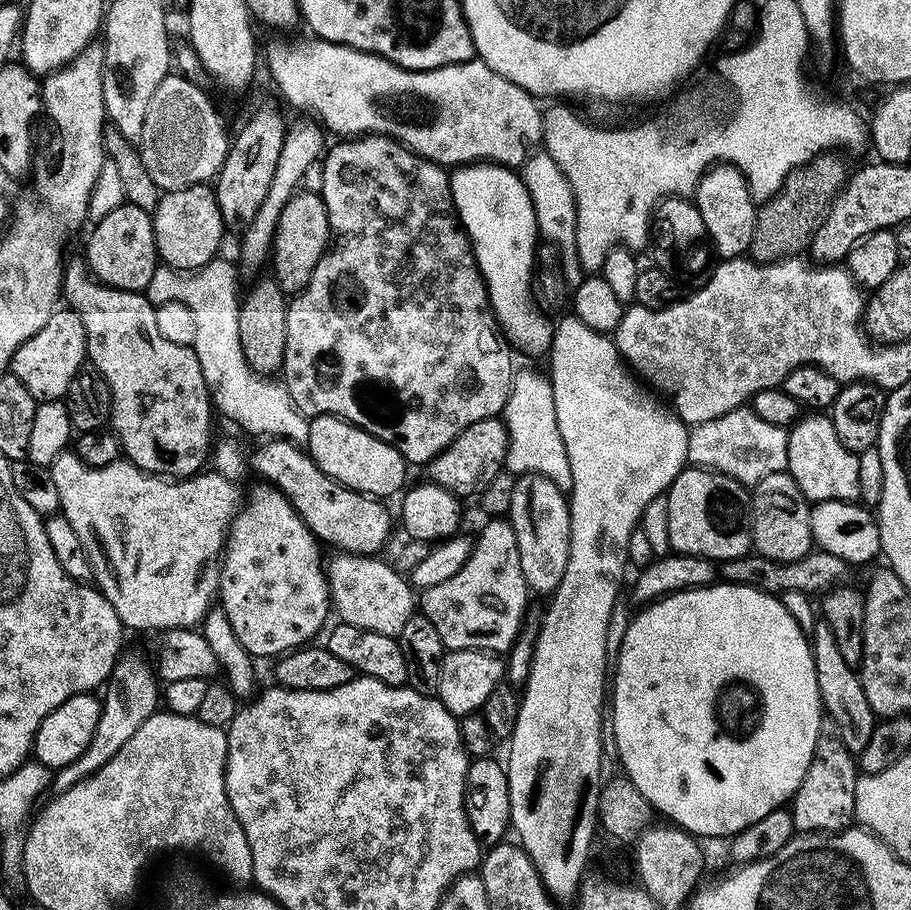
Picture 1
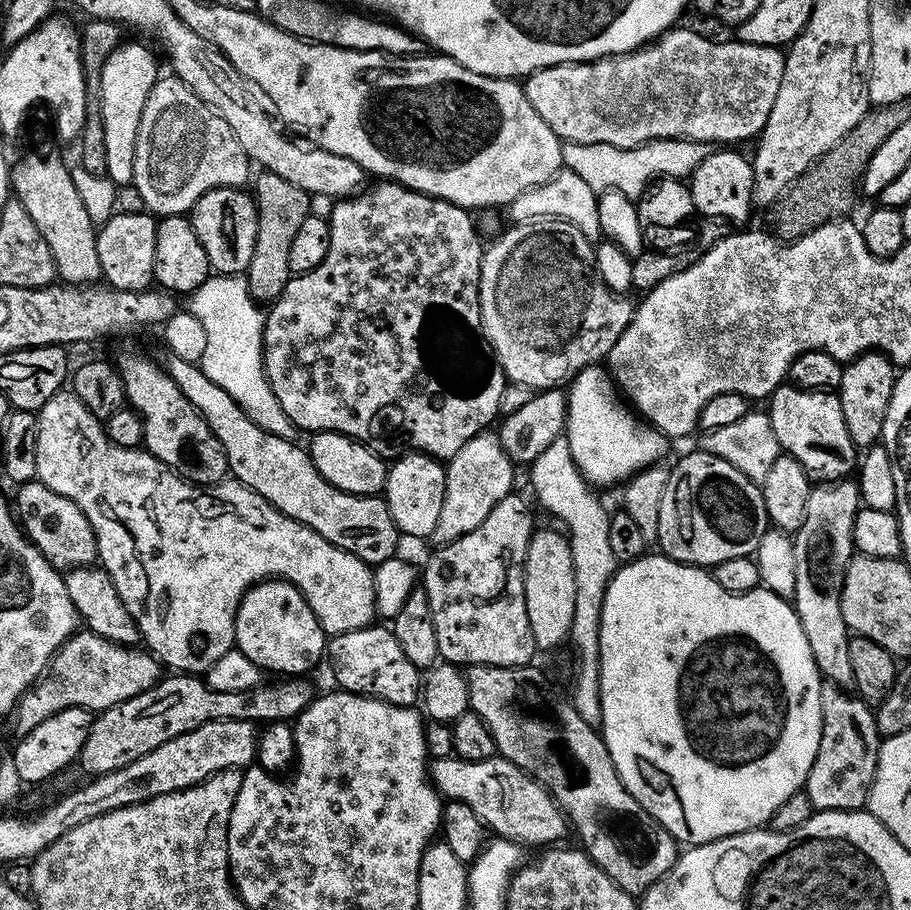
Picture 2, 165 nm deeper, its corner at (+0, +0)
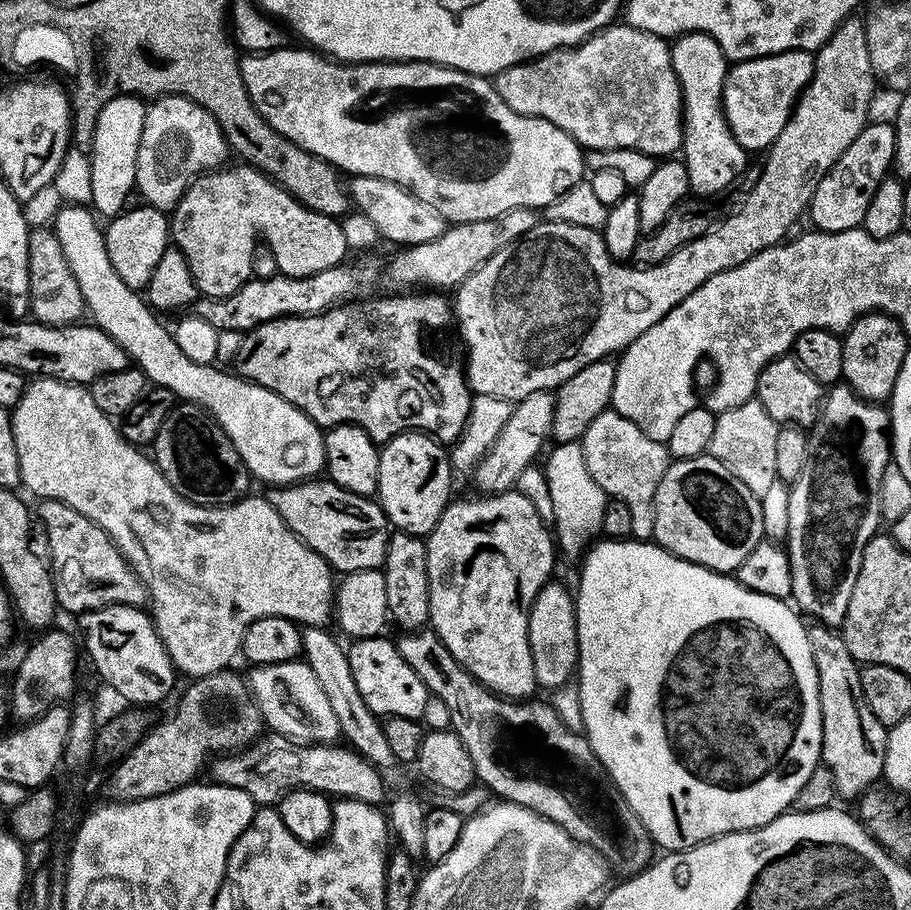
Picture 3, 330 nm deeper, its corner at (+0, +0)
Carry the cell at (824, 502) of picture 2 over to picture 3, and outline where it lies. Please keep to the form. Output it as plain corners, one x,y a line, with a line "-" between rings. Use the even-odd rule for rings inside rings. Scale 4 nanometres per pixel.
841,382
833,384
827,389
820,405
820,415
816,417
816,423
811,425
808,438
808,460
804,463
802,474
796,480
791,481
788,493
790,494
790,526
786,537
786,551
790,570
792,571
792,594
791,599
795,607
799,609
805,617
813,616
811,619
818,624
827,624
829,628
836,630
843,625
846,618
846,610
850,610
850,594
854,594
854,582
858,578
858,570
862,562
862,554
866,542
870,542
872,536
877,535
878,526
881,527
880,507
878,506
878,490
882,486
882,474
886,466
893,459
892,446
890,443
890,416
884,412
879,403
863,400
853,388

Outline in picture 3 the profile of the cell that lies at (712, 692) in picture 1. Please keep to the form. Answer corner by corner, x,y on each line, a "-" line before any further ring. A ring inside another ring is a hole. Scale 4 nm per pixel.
604,538
601,541
601,544
593,543
583,553
580,585
574,588
583,735
590,742
598,763
608,773
630,810
638,814
653,845
657,849
664,848
660,850
665,853
683,852
696,844
705,844
716,836
748,832
752,828
766,826
792,808
794,794
802,790
806,778
810,778
810,774
814,774
814,770
822,764
822,710
818,698
818,674
810,654
808,628
803,624
805,621
791,603
758,594
742,586
731,575
714,572
711,568
703,568
701,564
692,564
689,560
679,560
655,542
641,542
635,538

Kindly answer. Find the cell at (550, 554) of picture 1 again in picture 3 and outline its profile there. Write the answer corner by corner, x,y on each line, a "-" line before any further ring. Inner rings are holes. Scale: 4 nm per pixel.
557,582
545,584
534,598
528,612
528,637
530,654
534,658
536,683
541,689
555,690
563,688
568,680
577,675
580,663
578,650
578,630
576,629
576,602
571,591
568,592

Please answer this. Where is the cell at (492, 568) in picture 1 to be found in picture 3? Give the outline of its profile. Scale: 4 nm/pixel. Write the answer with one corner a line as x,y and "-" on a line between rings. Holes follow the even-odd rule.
509,490
495,494
480,494
477,495
477,497
477,500
453,499
449,502
449,504
444,507
443,514
438,518
434,530
429,532
426,537
428,546
426,570
430,578
430,614
428,615
428,624
430,625
431,631
435,632
436,637
442,642
442,646
446,646
446,650
450,650
450,654
454,654
456,661
458,661
479,684
485,684
485,686
487,686
491,692
495,692
497,696
519,702
535,697
538,692
536,675
534,674
534,658
530,654
528,612
532,608
532,603
538,594
538,590
542,590
545,584
553,579
552,567
556,564
558,548
554,543
554,536
550,531
549,525
544,524
542,518
538,518
538,510
534,510
530,498
526,498
521,492

